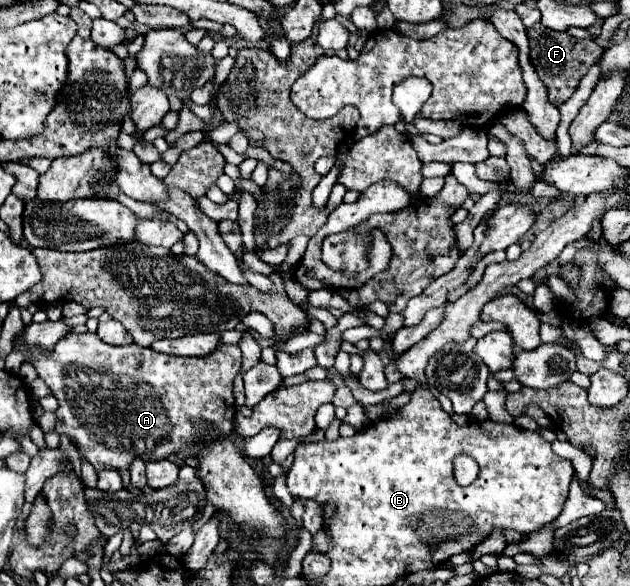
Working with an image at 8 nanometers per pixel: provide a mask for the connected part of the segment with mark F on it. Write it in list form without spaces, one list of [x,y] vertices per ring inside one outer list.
[[[543,24],[527,28],[527,36],[531,42],[531,62],[537,68],[537,74],[543,80],[543,84],[549,88],[549,100],[555,106],[561,106],[565,100],[573,96],[573,92],[579,86],[581,74],[585,76],[589,66],[603,54],[603,48],[599,48],[593,40],[577,40],[567,32],[555,32],[545,28]]]

